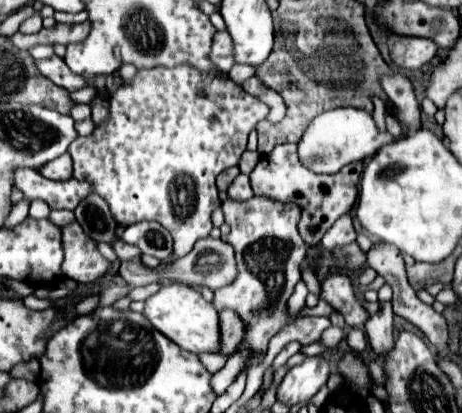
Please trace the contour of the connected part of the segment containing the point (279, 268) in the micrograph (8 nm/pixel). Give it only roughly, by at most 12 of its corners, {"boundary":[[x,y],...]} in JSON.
{"boundary":[[261,196],[221,208],[237,278],[215,290],[245,338],[211,376],[221,396],[311,308],[287,302],[305,258],[299,208]]}

